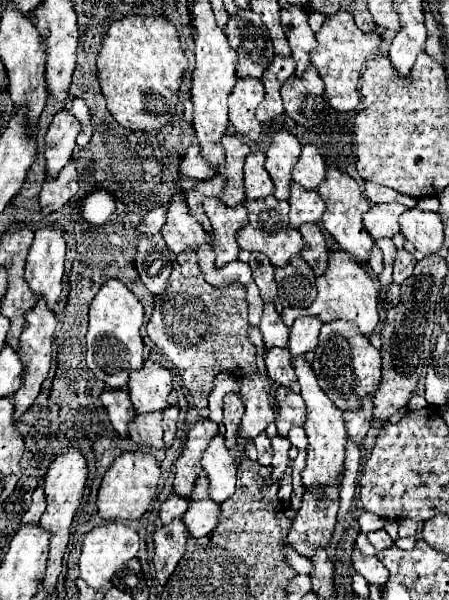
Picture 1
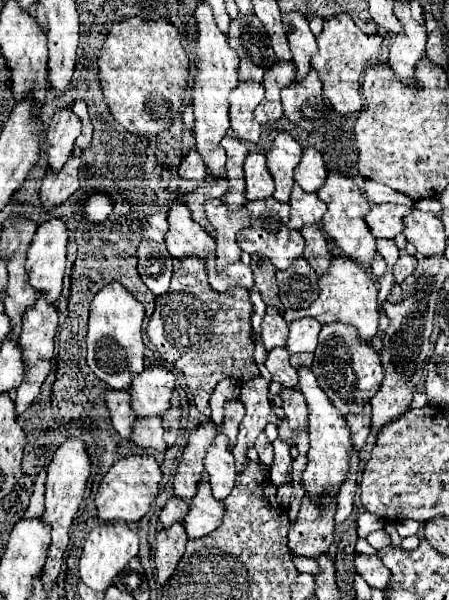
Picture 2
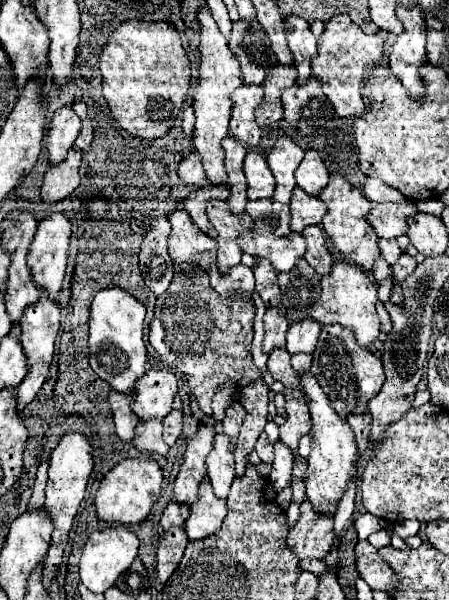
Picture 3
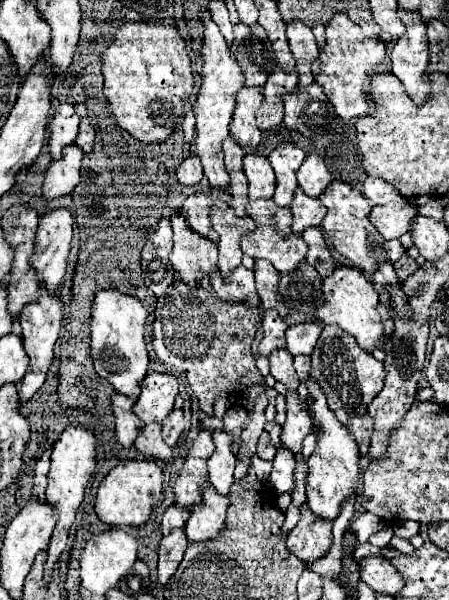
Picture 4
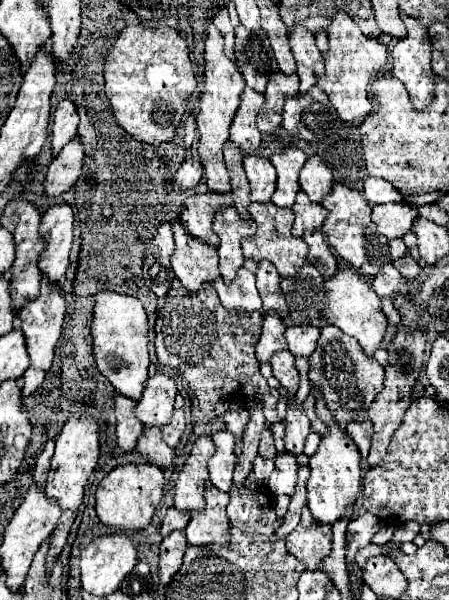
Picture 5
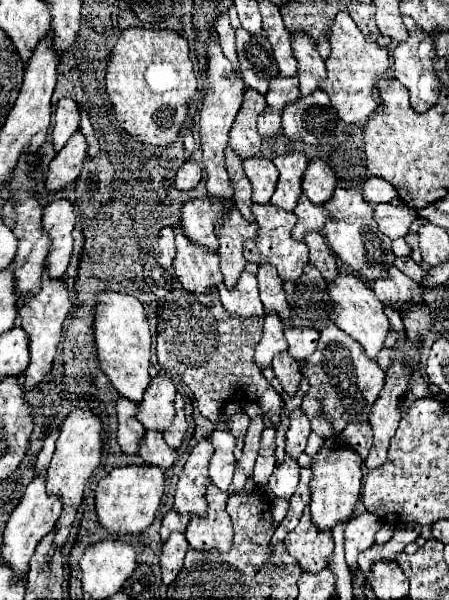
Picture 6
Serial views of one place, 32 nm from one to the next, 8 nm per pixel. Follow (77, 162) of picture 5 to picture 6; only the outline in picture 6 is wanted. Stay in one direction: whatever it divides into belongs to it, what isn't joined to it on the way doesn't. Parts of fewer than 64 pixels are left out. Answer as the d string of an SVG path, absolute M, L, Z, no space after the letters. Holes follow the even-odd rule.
M76 132L72 140L68 140L68 144L50 162L46 190L54 194L72 184L80 176L84 158L86 158L86 140L80 132Z

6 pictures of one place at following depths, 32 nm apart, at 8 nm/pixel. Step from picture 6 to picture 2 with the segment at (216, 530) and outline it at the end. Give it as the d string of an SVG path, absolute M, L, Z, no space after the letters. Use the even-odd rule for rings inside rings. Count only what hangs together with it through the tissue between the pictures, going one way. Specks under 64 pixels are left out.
M202 474L198 482L198 490L194 498L190 500L190 510L184 516L184 526L190 538L202 538L216 530L220 526L220 520L224 516L224 504L218 500L212 500L208 476Z

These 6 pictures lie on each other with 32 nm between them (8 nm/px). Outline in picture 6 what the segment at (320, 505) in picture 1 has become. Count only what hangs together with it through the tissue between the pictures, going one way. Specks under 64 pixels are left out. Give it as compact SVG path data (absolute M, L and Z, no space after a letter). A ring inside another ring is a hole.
M304 508L304 514L298 526L284 540L288 552L298 560L304 572L320 572L326 566L328 556L334 550L332 534L328 530L320 530L312 524L310 508Z

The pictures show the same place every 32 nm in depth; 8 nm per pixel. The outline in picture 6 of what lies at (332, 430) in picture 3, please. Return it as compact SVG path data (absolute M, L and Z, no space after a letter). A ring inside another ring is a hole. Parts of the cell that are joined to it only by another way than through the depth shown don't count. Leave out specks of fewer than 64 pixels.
M340 432L324 438L320 452L312 458L312 480L310 480L310 512L312 522L318 528L332 530L338 522L348 522L360 498L362 488L362 458L340 440Z

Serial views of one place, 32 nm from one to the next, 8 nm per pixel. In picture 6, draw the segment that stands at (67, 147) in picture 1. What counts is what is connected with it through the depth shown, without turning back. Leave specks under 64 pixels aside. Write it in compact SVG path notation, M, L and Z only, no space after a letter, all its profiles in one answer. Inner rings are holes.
M62 98L58 102L58 106L56 106L56 112L54 112L54 128L52 128L52 142L54 142L54 150L56 152L78 130L78 124L80 124L78 104L72 98Z

